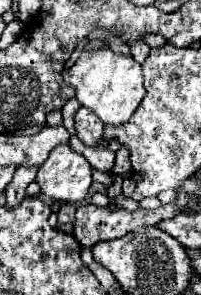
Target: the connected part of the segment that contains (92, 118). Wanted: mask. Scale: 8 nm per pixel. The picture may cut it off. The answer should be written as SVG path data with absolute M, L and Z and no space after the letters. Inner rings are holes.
M80 108L74 116L76 124L76 136L86 144L86 146L98 146L100 140L102 140L102 122L98 122L98 116L96 114L90 114L90 110L86 108Z

